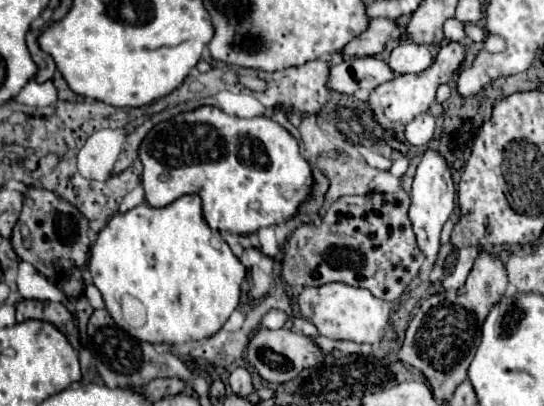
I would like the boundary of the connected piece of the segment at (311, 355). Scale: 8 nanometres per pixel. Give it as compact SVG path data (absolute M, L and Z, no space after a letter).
M259 327L257 333L249 341L249 347L247 347L247 361L269 383L285 383L285 381L297 377L297 373L301 369L307 369L307 367L317 365L321 359L323 359L323 353L313 343L313 339L311 337L305 337L303 333L295 333L291 329L271 331L271 329Z

